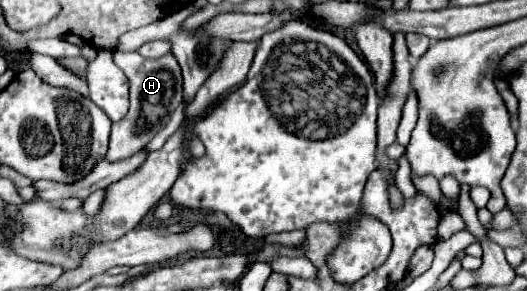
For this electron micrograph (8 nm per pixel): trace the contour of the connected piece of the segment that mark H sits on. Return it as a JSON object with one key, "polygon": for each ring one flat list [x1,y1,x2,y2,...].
{"polygon":[[116,51,114,63,130,79,130,111,122,121,112,125,110,149,108,149,106,161,120,161,120,159,126,159,128,155,138,153,168,123,172,111,182,101,180,65,172,53,162,55,160,59,144,59,136,51,128,51,128,53]]}

